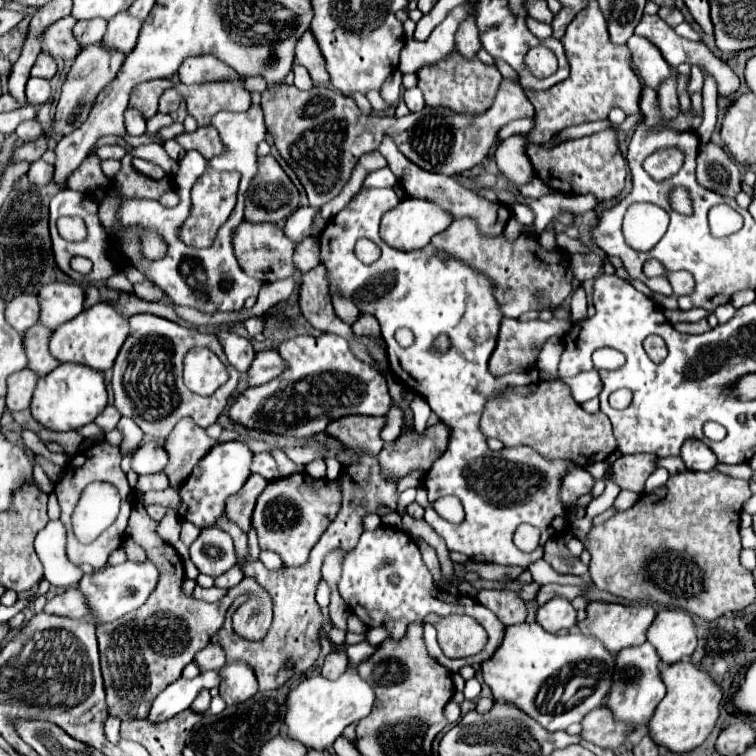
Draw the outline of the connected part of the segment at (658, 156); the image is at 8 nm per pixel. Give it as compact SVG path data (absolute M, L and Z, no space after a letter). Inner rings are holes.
M675 148L667 150L655 150L651 156L645 158L643 168L653 180L665 180L673 174L677 174L683 166L683 152Z

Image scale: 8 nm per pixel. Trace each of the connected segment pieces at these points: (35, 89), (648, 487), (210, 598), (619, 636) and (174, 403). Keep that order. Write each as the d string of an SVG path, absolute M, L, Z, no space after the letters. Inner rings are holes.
M29 78L25 94L27 94L27 102L31 102L31 106L45 104L45 102L51 98L49 80L43 80L43 78Z
M657 468L657 470L655 470L647 479L644 491L646 493L654 491L659 488L663 482L667 482L667 478L669 478L669 470L665 470L665 468Z
M197 586L197 588L193 590L193 596L195 596L195 598L207 600L207 602L215 602L215 600L223 598L225 594L227 594L227 590L225 590L225 588L217 588L217 586L213 586L213 588L201 588L201 586Z
M589 602L585 622L579 622L577 628L583 634L597 636L603 646L611 652L619 652L627 646L639 646L647 640L647 628L655 620L655 608L649 604L613 604L613 602Z
M135 314L129 318L129 324L131 334L115 360L111 378L115 394L113 404L121 412L121 416L129 416L143 430L143 434L149 434L157 440L167 440L167 436L183 416L191 416L203 428L211 426L227 406L227 400L237 390L241 378L239 370L227 362L217 336L183 328L153 314ZM195 346L203 346L215 352L229 372L229 380L211 398L199 396L183 384L183 358L187 350Z

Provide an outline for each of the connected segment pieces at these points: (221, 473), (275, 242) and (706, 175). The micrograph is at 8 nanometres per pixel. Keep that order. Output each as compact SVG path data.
M225 442L225 444L215 444L207 456L193 468L189 478L181 484L179 494L181 494L181 508L179 516L187 518L195 526L203 528L213 524L223 508L225 508L225 498L239 492L247 478L251 476L251 462L253 462L253 452L249 450L247 444L243 442Z
M243 221L243 224L235 230L233 246L241 268L253 278L259 278L263 282L275 282L279 278L289 278L295 272L295 264L293 264L295 244L283 234L283 228L277 224L269 224L269 222L253 224Z
M705 142L699 148L697 182L703 188L729 198L735 198L741 192L741 174L735 160L713 142Z

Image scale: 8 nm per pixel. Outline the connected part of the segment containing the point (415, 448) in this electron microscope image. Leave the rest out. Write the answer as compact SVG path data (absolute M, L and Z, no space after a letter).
M443 422L429 426L421 436L413 432L401 434L393 444L385 444L379 452L379 462L385 476L403 478L411 470L429 470L431 464L445 452L449 444L449 428Z

